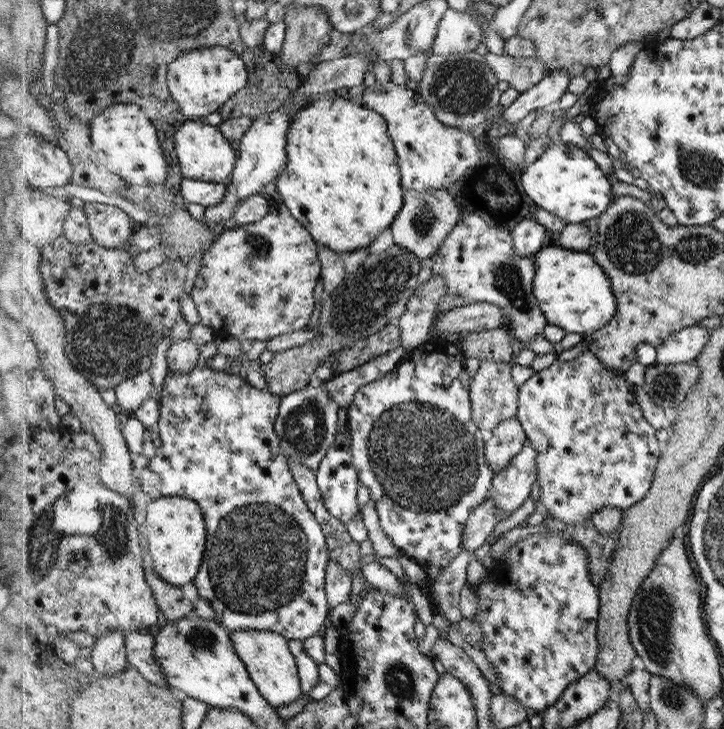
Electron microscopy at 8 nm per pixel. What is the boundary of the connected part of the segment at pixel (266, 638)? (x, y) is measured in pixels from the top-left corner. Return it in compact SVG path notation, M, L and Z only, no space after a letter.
M266 630L232 631L232 634L234 642L237 643L238 653L246 661L254 682L258 683L262 694L265 694L271 704L275 707L286 706L304 695L296 659L289 649L289 641L285 636Z

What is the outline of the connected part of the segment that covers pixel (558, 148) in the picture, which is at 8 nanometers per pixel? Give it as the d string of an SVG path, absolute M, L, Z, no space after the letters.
M558 139L551 140L546 151L533 163L525 165L521 178L526 194L538 207L550 211L567 223L581 223L589 218L599 217L609 208L615 198L610 178L588 155L588 151L584 151L582 147L576 147L576 145L568 145Z

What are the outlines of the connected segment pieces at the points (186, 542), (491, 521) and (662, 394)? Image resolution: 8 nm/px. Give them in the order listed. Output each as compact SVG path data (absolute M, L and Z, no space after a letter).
M164 497L156 499L147 507L146 529L148 530L150 558L155 570L176 586L196 582L207 556L209 523L205 510L198 501L188 497Z
M484 500L468 515L464 523L461 552L476 552L492 535L496 523L502 519L504 519L504 512L500 512L492 500Z
M693 362L653 363L645 367L644 388L650 400L662 408L677 407L701 380L701 368Z

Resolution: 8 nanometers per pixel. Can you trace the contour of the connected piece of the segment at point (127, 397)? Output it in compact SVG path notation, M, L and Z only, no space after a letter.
M148 369L126 379L116 388L117 407L128 414L134 414L154 392L154 374Z

